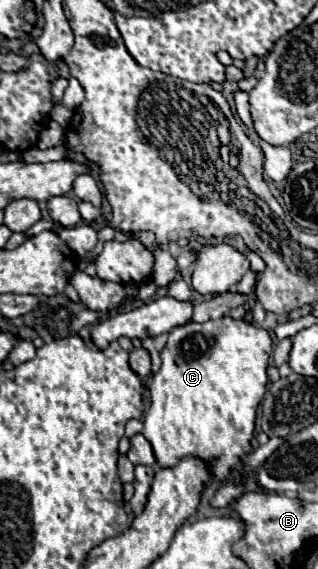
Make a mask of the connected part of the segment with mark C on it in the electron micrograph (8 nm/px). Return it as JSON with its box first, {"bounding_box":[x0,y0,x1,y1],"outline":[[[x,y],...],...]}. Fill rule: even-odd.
{"bounding_box":[143,316,273,480],"outline":[[[223,316],[203,324],[189,322],[169,332],[169,340],[161,350],[161,370],[149,382],[151,406],[145,414],[143,436],[151,442],[159,466],[175,466],[181,456],[197,456],[209,462],[211,476],[225,480],[249,452],[257,406],[265,394],[267,364],[273,340],[267,330],[245,320]]]}

